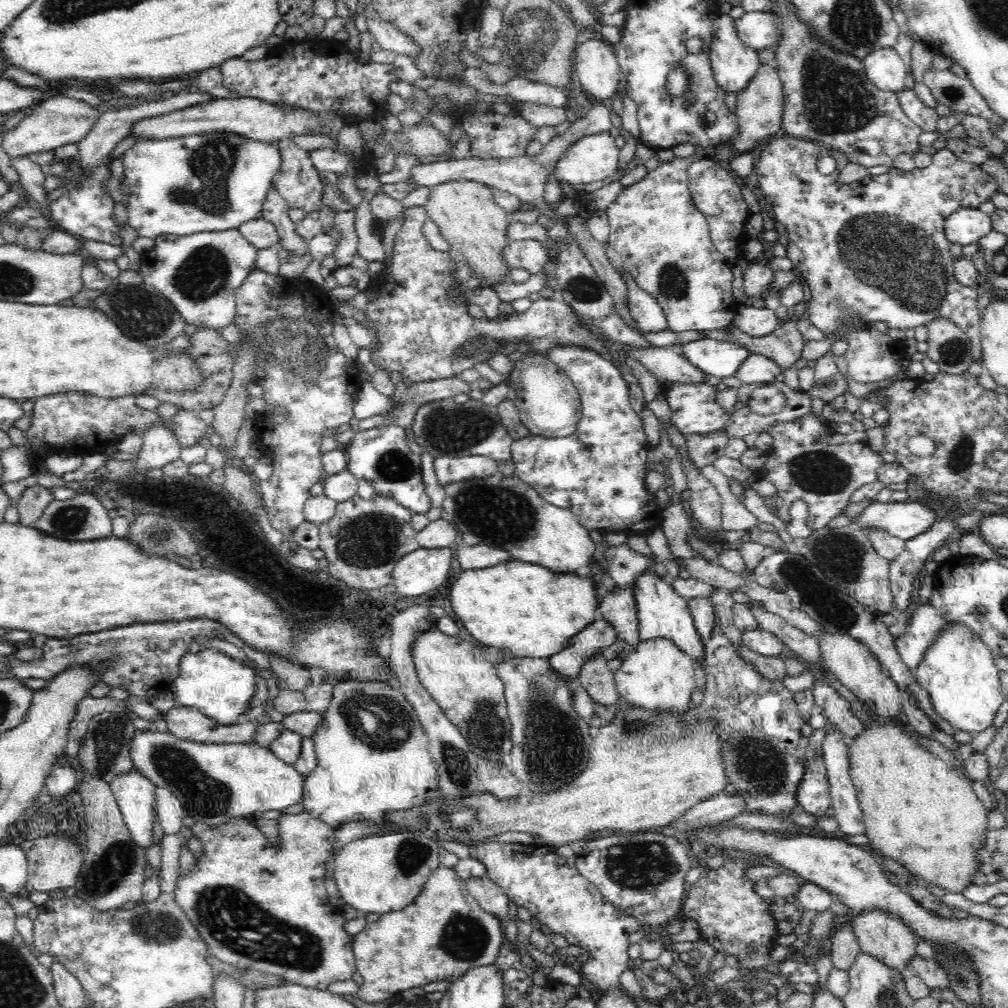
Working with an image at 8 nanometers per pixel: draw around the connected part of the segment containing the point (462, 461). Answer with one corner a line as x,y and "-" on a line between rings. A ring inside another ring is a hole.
487,456
434,457
433,465
438,482
446,486
450,482
462,482
472,478
490,478
497,469
498,461

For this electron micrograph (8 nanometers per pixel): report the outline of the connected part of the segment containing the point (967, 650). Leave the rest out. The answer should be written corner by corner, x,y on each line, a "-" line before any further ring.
948,622
931,640
915,667
915,680
922,685
936,716
964,732
982,732
992,726
1002,706
1000,671
994,665
992,650
970,626

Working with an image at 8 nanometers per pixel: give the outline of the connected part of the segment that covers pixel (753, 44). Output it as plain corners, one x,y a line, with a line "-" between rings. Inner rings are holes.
768,10
745,12
735,20
735,29
744,45
755,51
771,48
776,40
776,28

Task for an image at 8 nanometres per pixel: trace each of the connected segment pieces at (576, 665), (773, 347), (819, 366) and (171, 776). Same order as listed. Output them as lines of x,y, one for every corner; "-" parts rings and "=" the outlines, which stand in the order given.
603,617
580,630
564,650
549,656
549,666
564,679
576,681
582,665
617,639
614,627
=
791,319
784,326
777,326
772,334
764,338
753,338
744,334
733,324
728,326
726,331
730,331
736,343
742,344
751,354
766,356
776,361
782,370
793,366
801,358
805,343
=
832,352
824,354
821,358
815,361
814,386
810,388
809,392
830,404
837,396
842,395
847,389
848,385
844,376
838,370
836,365
837,356
=
154,729
138,730
133,738
134,768
156,787
170,790
193,820
212,828
232,818
249,818
269,810
283,812
304,798
306,776
254,742
200,744

